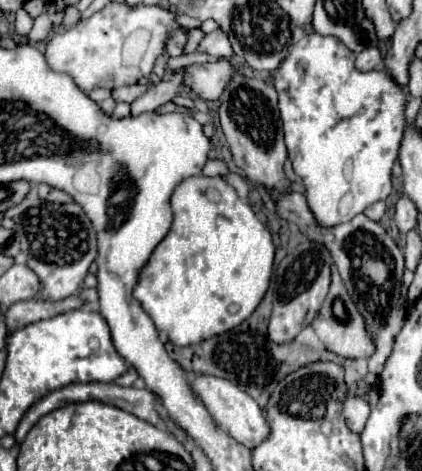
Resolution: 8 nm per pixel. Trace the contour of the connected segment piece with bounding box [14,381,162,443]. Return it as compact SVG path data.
M92 381L92 383L70 383L70 385L66 385L66 387L60 387L60 389L56 389L56 391L50 391L48 395L44 395L42 399L38 399L38 401L24 413L24 417L20 419L20 423L18 423L16 431L14 431L16 443L22 443L22 439L24 439L26 433L30 431L30 427L32 427L40 417L44 417L46 413L50 413L50 411L54 411L54 409L60 409L60 407L64 407L64 405L70 405L70 403L80 403L80 401L102 401L102 403L120 407L120 409L136 415L138 419L144 419L144 421L148 421L148 423L152 423L152 425L162 423L162 417L160 417L160 413L158 413L158 409L156 409L156 403L158 403L160 399L158 399L158 395L152 395L152 391L148 391L146 387L144 387L144 389L138 389L138 387L120 387L120 385L116 385L116 383L94 383L94 381Z

